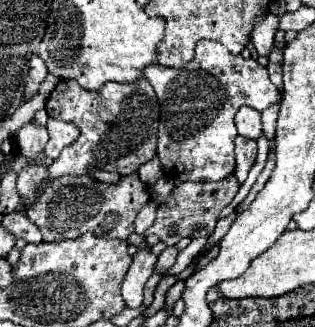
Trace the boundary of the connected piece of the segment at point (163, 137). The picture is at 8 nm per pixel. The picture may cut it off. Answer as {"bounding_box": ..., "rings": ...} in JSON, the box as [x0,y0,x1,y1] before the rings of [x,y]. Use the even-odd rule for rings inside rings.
{"bounding_box":[144,40,280,182],"rings":[[[200,40],[196,44],[192,62],[180,68],[168,68],[160,64],[148,64],[144,68],[144,78],[150,80],[160,104],[160,126],[158,126],[158,158],[166,176],[178,182],[200,182],[200,180],[222,180],[230,172],[234,172],[234,114],[240,106],[256,108],[258,112],[266,110],[270,104],[280,102],[278,88],[270,82],[268,70],[260,66],[252,58],[242,58],[230,54],[220,42],[214,40]]]}

